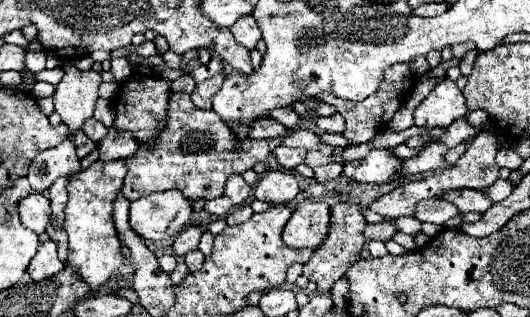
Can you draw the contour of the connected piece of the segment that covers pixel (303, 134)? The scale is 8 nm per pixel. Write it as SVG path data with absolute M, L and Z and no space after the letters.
M298 130L298 132L292 132L290 136L284 136L282 140L284 146L294 146L294 148L306 148L306 150L320 150L324 156L330 156L332 154L332 146L328 144L322 144L318 134L314 132L308 132L308 130Z

